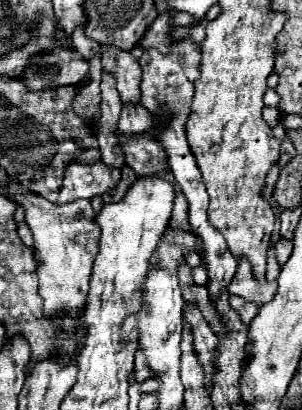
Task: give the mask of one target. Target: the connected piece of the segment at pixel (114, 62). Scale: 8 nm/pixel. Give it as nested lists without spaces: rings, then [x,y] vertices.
[[[101,45],[101,67],[115,77],[123,105],[139,101],[141,65],[129,51]]]

